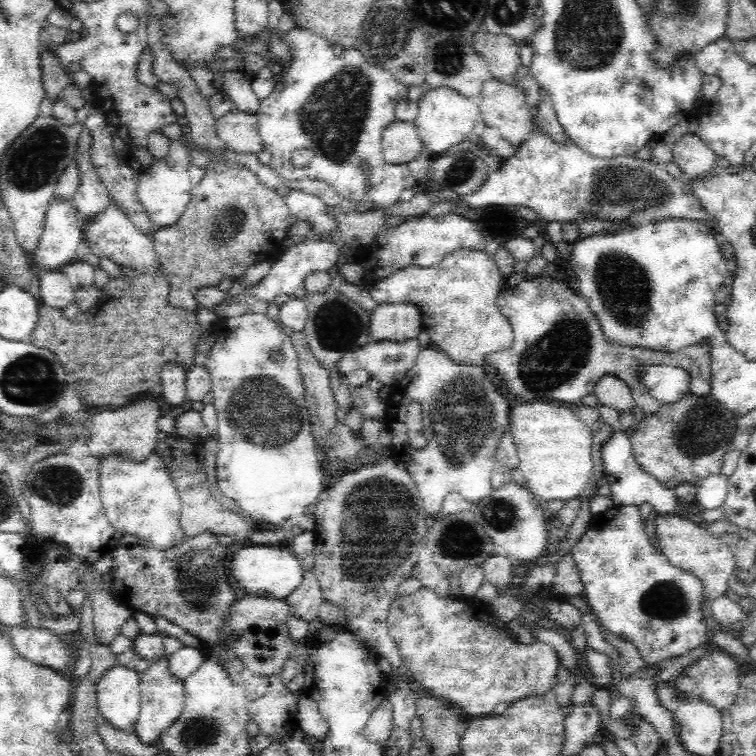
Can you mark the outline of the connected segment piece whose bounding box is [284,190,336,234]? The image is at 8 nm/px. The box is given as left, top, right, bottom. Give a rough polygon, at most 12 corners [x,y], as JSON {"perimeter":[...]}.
{"perimeter":[[290,190],[284,198],[294,222],[330,232],[336,220],[326,216],[324,202],[308,192]]}

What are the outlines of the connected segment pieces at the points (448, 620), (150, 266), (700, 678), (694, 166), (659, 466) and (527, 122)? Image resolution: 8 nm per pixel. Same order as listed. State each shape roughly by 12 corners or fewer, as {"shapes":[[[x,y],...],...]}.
{"shapes":[[[398,594],[402,674],[478,718],[554,694],[558,652],[470,596]],[[116,208],[92,230],[96,254],[138,270],[160,270],[152,236]],[[716,650],[674,682],[726,710],[742,682],[734,656]],[[698,134],[674,144],[674,162],[692,180],[718,166]],[[690,392],[630,432],[666,490],[720,474],[740,418]],[[484,84],[480,112],[488,128],[522,146],[536,132],[526,94]]]}

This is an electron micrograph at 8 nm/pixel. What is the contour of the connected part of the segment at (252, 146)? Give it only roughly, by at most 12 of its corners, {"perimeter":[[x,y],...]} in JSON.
{"perimeter":[[232,110],[216,130],[232,152],[266,150],[256,114]]}

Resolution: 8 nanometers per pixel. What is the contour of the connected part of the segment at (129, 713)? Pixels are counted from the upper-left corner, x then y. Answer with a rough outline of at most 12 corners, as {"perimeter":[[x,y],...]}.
{"perimeter":[[114,664],[98,680],[98,708],[128,732],[140,714],[134,666]]}

